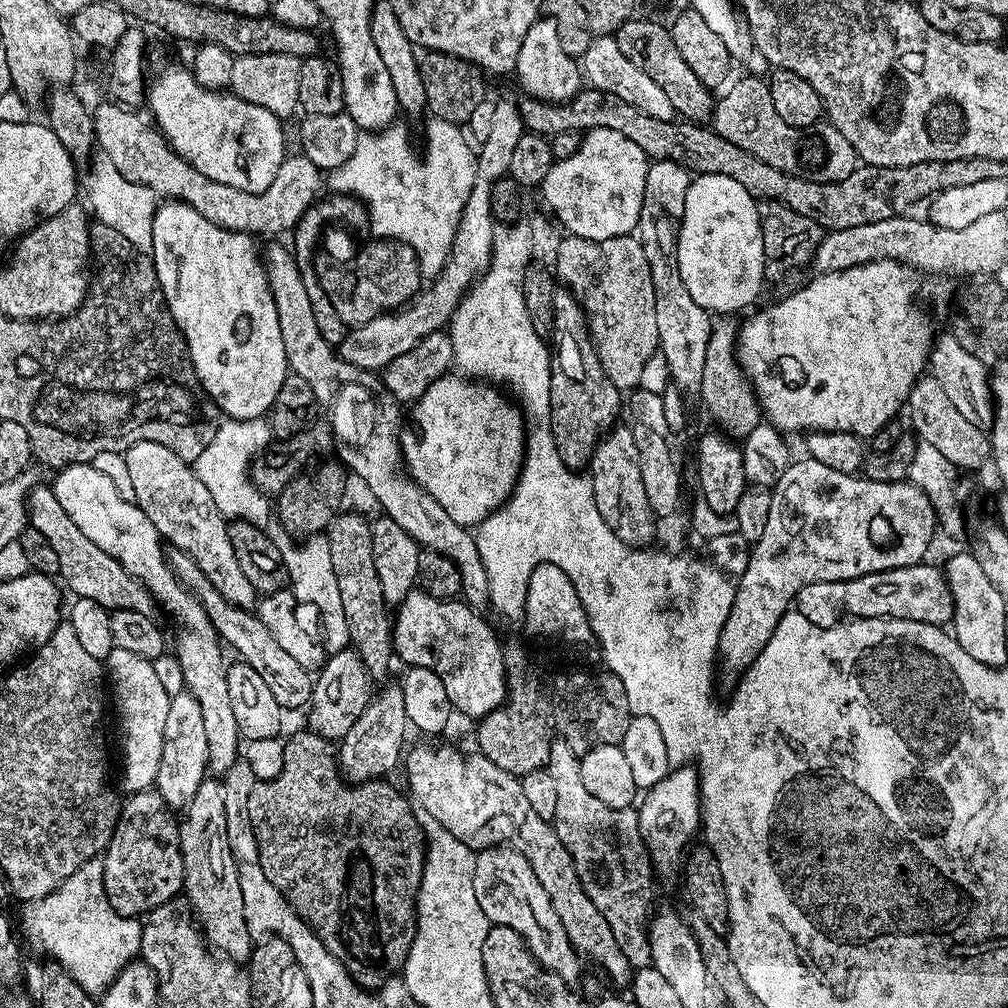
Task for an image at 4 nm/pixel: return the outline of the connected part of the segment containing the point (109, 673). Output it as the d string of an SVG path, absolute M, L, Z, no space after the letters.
M113 647L106 659L106 684L110 689L110 708L116 711L116 728L120 731L120 760L124 763L125 793L147 792L156 781L164 745L166 710L170 696L162 690L162 685L154 674L152 661L142 658L133 651Z

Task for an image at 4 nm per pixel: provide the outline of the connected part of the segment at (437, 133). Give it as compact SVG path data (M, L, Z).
M431 117L428 126L428 142L424 150L424 158L416 156L406 145L406 132L400 122L394 122L383 130L370 130L361 133L355 144L354 152L343 166L331 169L325 175L325 189L329 193L347 194L368 203L368 220L370 228L377 239L395 239L411 245L420 264L423 277L435 279L444 268L448 255L454 245L457 227L465 204L473 189L474 178L477 177L474 148L463 139L463 129L449 120Z

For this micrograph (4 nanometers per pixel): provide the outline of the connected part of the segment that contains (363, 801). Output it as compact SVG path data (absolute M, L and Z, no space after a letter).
M307 730L296 732L292 737L284 740L282 750L282 768L278 774L269 780L256 780L249 783L244 798L244 810L247 813L250 826L253 828L254 838L257 841L258 854L262 870L266 878L280 892L297 914L312 928L312 933L342 962L346 971L351 972L353 980L365 990L375 990L384 984L393 974L399 973L404 966L404 957L410 943L410 933L414 924L410 917L414 912L414 897L420 886L420 878L424 873L425 841L418 831L417 821L412 820L412 812L409 801L396 790L392 784L384 778L364 780L361 784L353 784L344 779L338 767L338 752L333 741L322 738L318 734Z

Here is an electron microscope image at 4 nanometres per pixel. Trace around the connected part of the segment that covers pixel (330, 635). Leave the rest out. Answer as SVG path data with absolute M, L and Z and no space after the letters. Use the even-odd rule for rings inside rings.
M271 527L268 533L275 545L278 546L279 557L284 563L289 589L299 603L310 604L318 612L322 626L320 634L325 643L325 651L332 655L349 647L351 643L349 627L346 626L346 616L342 609L342 596L339 593L338 582L335 581L334 566L331 565L330 544L327 535L323 533L309 535L302 546L296 544L291 533L283 527L275 527Z

